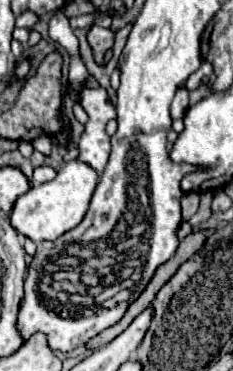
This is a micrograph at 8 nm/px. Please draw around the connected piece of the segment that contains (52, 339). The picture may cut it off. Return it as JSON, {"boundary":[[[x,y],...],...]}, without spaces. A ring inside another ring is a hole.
{"boundary":[[[54,242],[38,244],[38,250],[36,250],[36,254],[32,258],[32,264],[26,270],[26,278],[24,278],[24,292],[26,294],[22,298],[20,312],[18,312],[18,332],[20,332],[20,336],[24,340],[28,340],[36,332],[42,332],[42,334],[46,334],[48,346],[52,350],[72,352],[74,348],[86,344],[90,338],[94,338],[102,330],[112,326],[112,324],[116,324],[124,316],[124,312],[126,312],[130,302],[120,302],[114,308],[100,310],[100,313],[95,313],[86,318],[84,315],[76,318],[58,318],[58,314],[50,314],[50,310],[46,310],[46,306],[42,306],[42,302],[38,302],[38,262],[42,262],[42,254],[50,254],[50,250],[54,250]]]}

